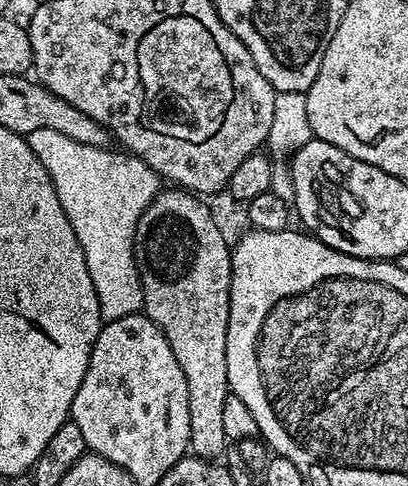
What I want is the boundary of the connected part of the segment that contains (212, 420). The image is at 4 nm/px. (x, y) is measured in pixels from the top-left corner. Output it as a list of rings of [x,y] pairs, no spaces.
[[[163,189],[155,199],[141,213],[135,230],[135,264],[139,267],[139,276],[143,286],[143,311],[165,333],[165,341],[169,341],[169,349],[173,349],[173,357],[177,357],[177,365],[181,365],[181,373],[185,373],[187,392],[189,393],[189,451],[194,458],[218,460],[218,455],[229,446],[229,440],[224,428],[225,401],[229,394],[227,386],[227,366],[225,365],[225,337],[229,333],[229,301],[231,300],[231,253],[232,248],[227,247],[227,239],[223,236],[221,228],[215,224],[211,211],[206,207],[202,198],[184,189]]]

